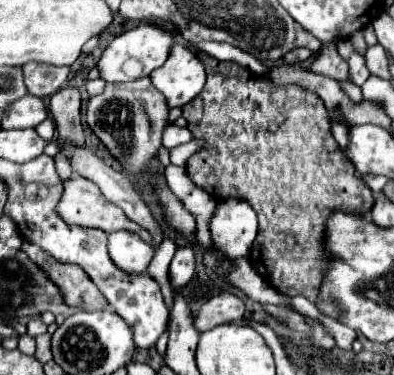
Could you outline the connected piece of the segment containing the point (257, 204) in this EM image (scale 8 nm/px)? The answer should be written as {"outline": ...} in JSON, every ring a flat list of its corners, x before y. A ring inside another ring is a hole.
{"outline":[[198,53,198,59,206,67,206,85,186,107,182,117,188,121,188,129,194,139,204,139,204,147,192,155,186,163,188,177,210,193,216,201,238,197,250,203,258,215,258,235,250,253,254,269,264,273,268,283,286,295,304,295,314,301,322,283,322,271,326,269,324,247,320,245,324,235,324,223,330,211,354,211,366,215,374,205,372,191,364,179,356,175,354,165,342,155,338,143,330,133,330,117,322,99,300,85,276,85,270,79,256,77,246,67,232,67,232,63,220,63,208,53]]}

